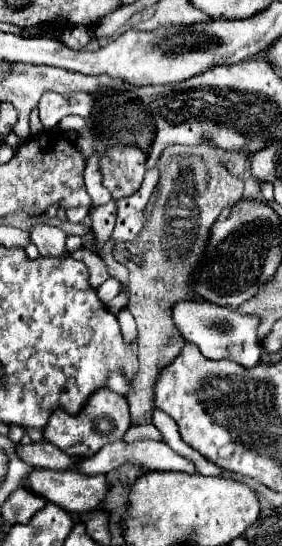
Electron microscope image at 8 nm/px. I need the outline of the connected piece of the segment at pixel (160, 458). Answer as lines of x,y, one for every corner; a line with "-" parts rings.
149,438
137,440
133,444
127,444
123,440
117,440
113,444
105,444
105,448
101,448
97,454
89,458
83,457
81,462
75,466
75,470
85,472
85,474
107,474
107,472
111,472
123,464
133,464
133,466
147,468
147,470
179,470
179,472
187,472
187,474
197,472
195,464
189,458
177,454
165,442
157,442
157,440
149,440

